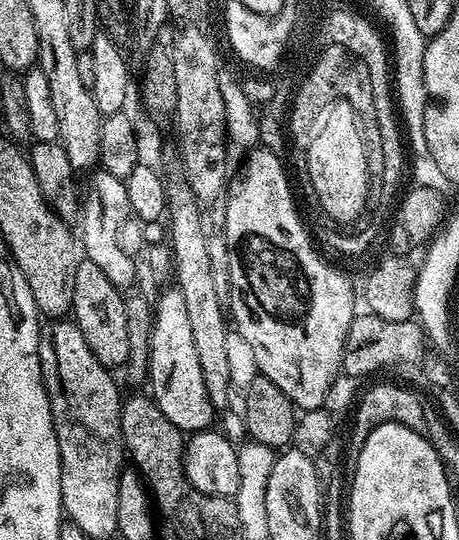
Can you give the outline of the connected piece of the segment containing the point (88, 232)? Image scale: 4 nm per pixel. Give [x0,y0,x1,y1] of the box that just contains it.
[77,170,135,290]

